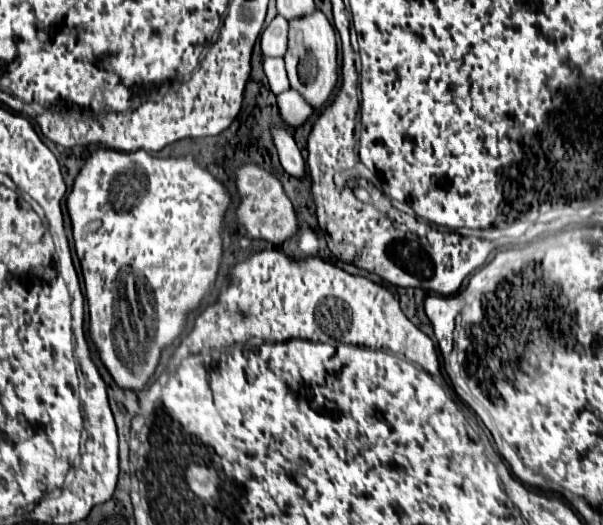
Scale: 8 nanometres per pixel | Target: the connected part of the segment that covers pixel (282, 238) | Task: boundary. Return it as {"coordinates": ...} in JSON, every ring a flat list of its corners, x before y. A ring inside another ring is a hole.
{"coordinates":[[246,164,236,170,236,186,240,192,240,206,236,210,238,224,242,224,250,238,264,238,272,244,282,244,296,236,298,232,298,218,294,212,292,202,284,194,284,188,276,176,262,170,256,164]]}

